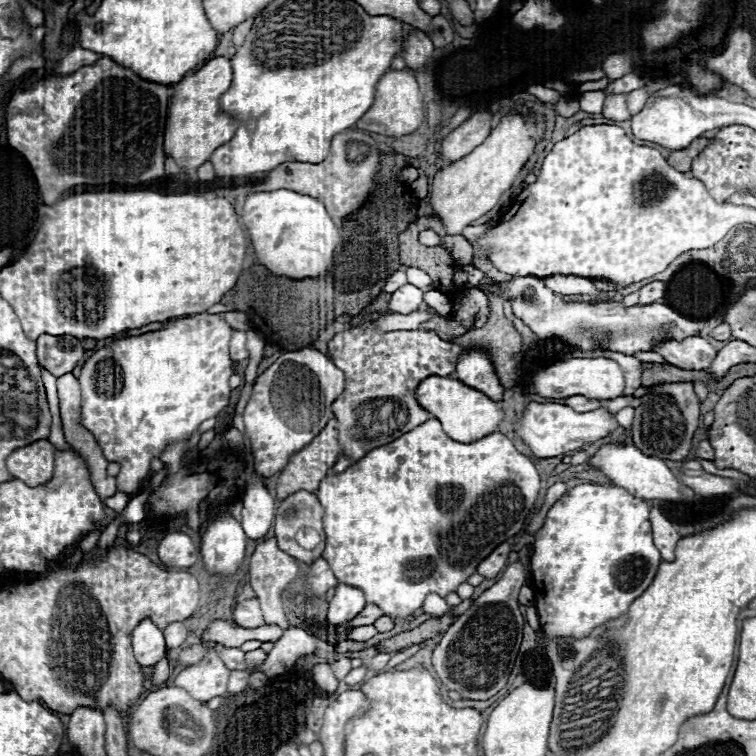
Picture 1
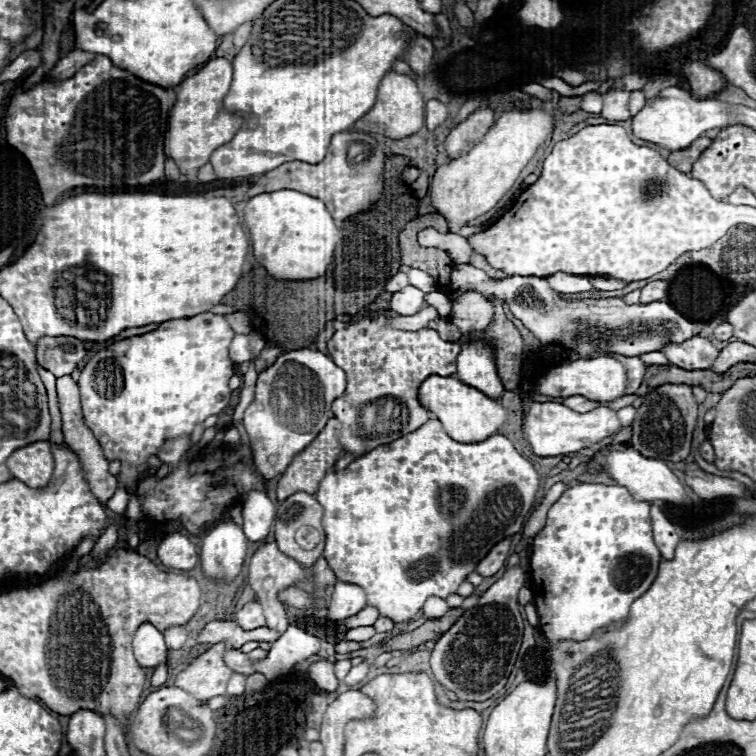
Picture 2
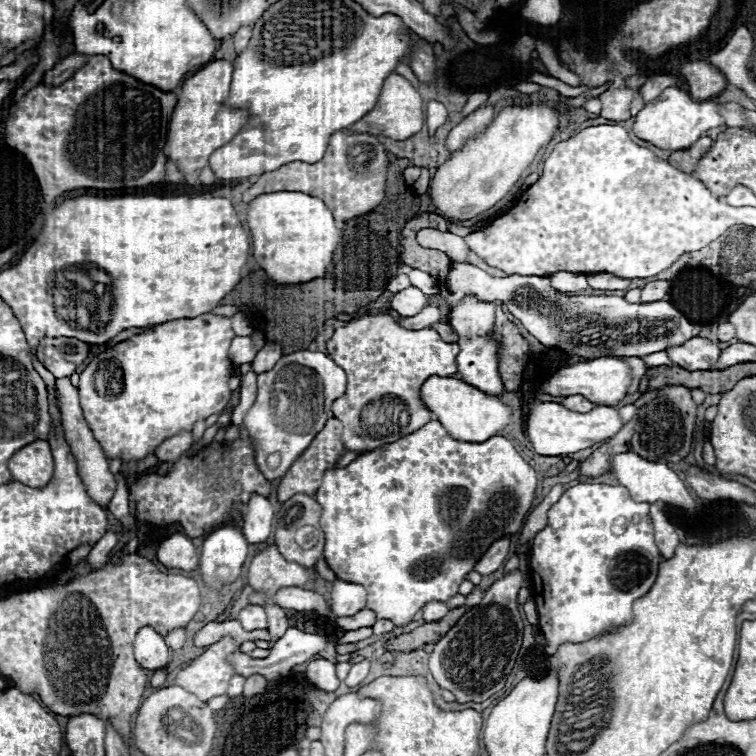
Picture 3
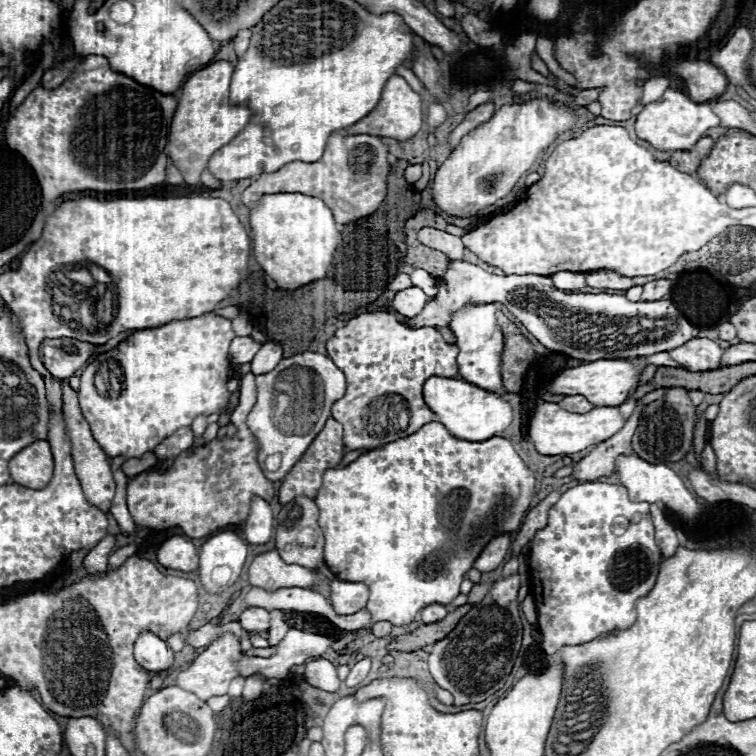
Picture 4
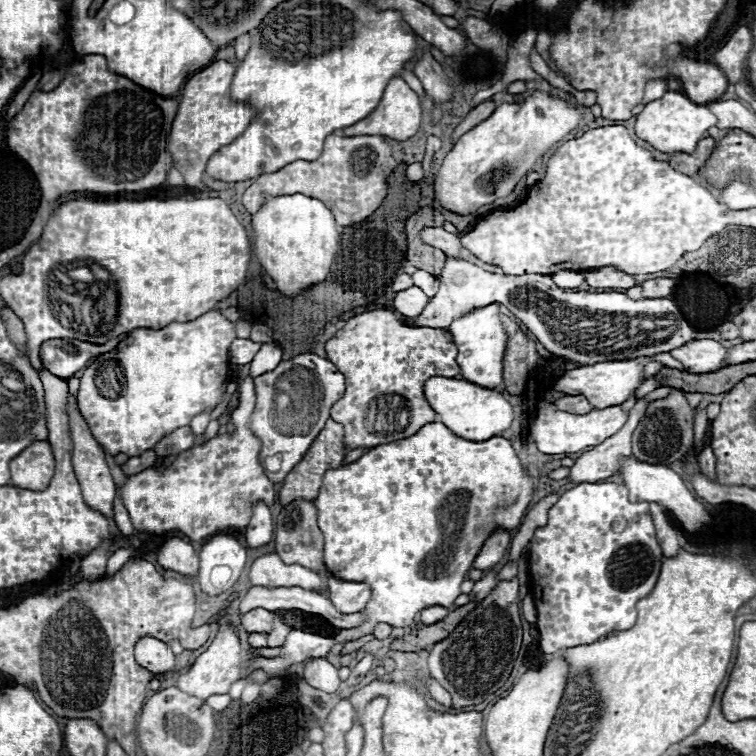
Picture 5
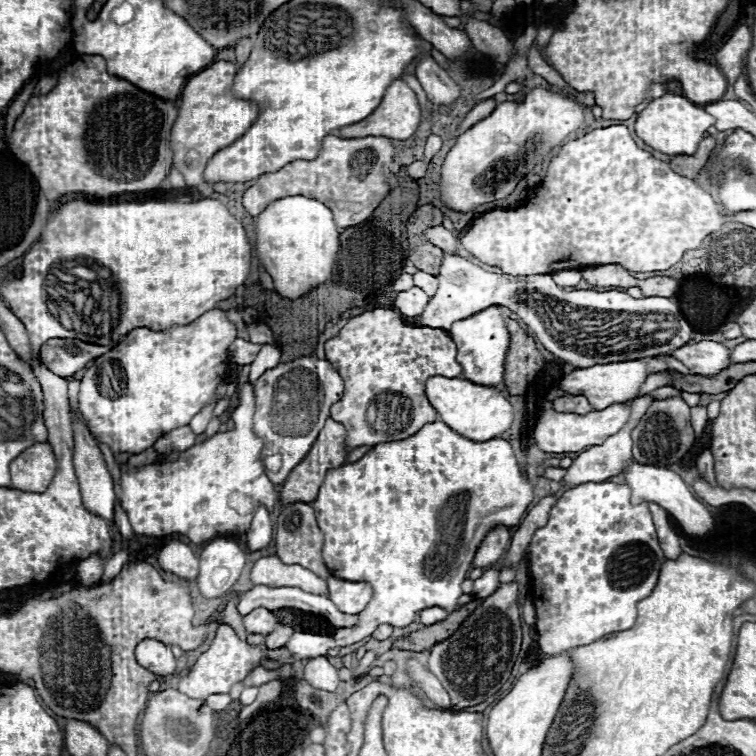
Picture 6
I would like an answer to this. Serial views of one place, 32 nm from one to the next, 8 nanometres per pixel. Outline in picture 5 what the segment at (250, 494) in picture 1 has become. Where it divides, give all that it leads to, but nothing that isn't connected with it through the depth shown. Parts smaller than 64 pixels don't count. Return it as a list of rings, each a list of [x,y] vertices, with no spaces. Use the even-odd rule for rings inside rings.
[[[262,502],[254,504],[254,512],[252,512],[252,520],[246,528],[246,542],[250,548],[260,548],[266,546],[272,540],[272,516],[270,516],[270,508]]]

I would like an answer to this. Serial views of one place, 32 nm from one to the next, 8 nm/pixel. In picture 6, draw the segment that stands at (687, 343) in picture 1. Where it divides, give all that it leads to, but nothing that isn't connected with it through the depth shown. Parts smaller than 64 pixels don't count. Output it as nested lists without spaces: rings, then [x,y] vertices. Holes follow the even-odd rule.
[[[712,340],[686,344],[674,350],[672,356],[680,360],[682,364],[686,364],[694,374],[700,374],[700,376],[716,376],[718,372],[732,366],[730,350],[724,344],[712,342]]]

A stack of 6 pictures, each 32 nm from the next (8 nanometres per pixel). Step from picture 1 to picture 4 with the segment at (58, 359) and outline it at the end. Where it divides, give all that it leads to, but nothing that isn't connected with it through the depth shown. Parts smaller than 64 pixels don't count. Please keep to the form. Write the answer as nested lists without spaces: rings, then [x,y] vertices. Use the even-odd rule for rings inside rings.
[[[122,332],[102,346],[94,346],[90,342],[80,342],[76,338],[44,340],[40,346],[40,360],[44,362],[46,370],[54,378],[70,378],[78,368],[82,368],[86,364],[86,360],[90,356],[108,352],[110,348],[118,346],[126,336],[130,336],[130,332]]]

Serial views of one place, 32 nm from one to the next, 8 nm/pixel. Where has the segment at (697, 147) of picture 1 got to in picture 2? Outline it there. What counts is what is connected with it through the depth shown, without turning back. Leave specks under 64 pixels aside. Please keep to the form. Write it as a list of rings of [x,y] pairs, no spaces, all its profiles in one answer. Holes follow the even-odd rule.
[[[698,138],[690,148],[672,152],[670,158],[668,158],[668,162],[670,162],[674,168],[682,170],[682,172],[692,172],[694,162],[700,158],[700,154],[702,154],[710,144],[712,144],[710,138]]]

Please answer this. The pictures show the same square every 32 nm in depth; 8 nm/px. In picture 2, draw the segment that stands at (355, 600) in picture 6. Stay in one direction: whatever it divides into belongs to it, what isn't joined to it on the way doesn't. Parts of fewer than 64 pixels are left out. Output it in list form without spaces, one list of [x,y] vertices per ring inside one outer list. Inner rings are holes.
[[[336,582],[332,600],[328,604],[328,618],[332,622],[338,622],[358,614],[364,606],[366,606],[366,592],[360,586],[348,582]]]

